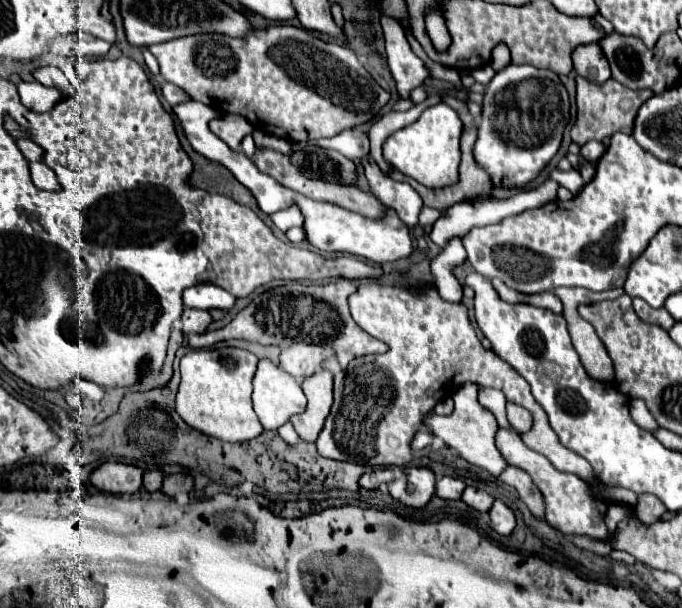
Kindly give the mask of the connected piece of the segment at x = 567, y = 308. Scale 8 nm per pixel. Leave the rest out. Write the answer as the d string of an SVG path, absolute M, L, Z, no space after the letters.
M558 287L552 291L554 295L560 297L562 305L564 305L564 319L568 321L568 325L576 325L578 313L576 307L580 303L596 303L596 301L604 301L604 299L616 299L624 293L624 289L610 289L610 291L602 291L602 293L594 293L594 291L586 291L586 289L566 289L566 287Z

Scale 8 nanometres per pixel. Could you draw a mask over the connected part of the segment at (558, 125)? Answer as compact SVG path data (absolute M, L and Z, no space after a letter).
M510 63L494 75L484 91L478 136L472 149L474 161L484 167L496 189L524 189L558 153L568 119L568 93L556 73Z

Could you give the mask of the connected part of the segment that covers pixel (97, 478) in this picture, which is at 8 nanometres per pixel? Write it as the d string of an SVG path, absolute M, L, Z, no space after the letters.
M104 463L98 469L92 471L90 483L112 495L132 495L142 485L142 473L144 469L124 465L124 463Z

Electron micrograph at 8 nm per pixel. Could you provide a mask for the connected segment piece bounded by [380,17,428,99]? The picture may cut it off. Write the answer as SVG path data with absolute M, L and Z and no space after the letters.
M380 17L380 25L386 39L386 57L392 71L392 77L396 81L398 93L402 99L408 99L408 93L414 87L420 87L422 81L428 77L428 71L424 63L414 55L410 49L406 27L390 17Z

